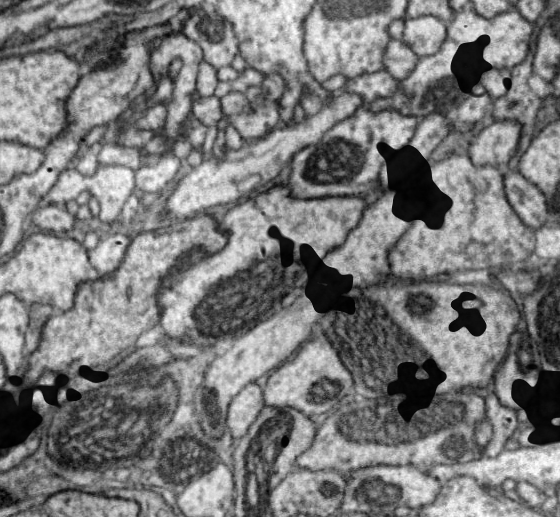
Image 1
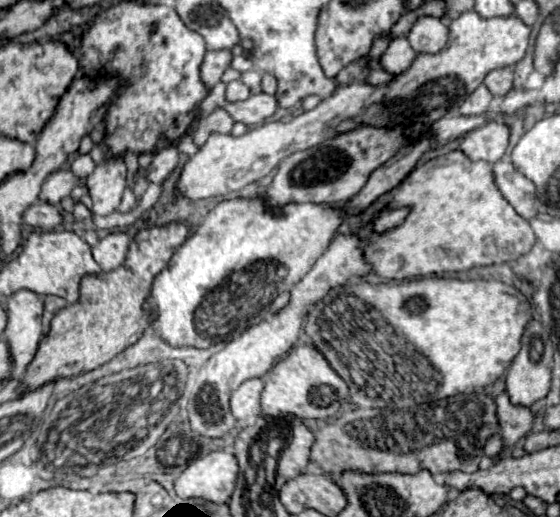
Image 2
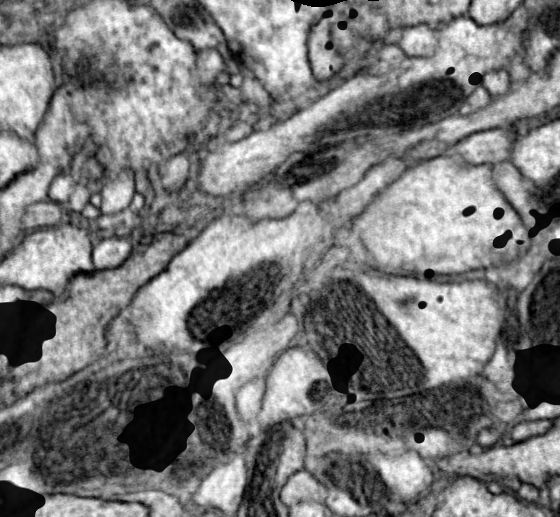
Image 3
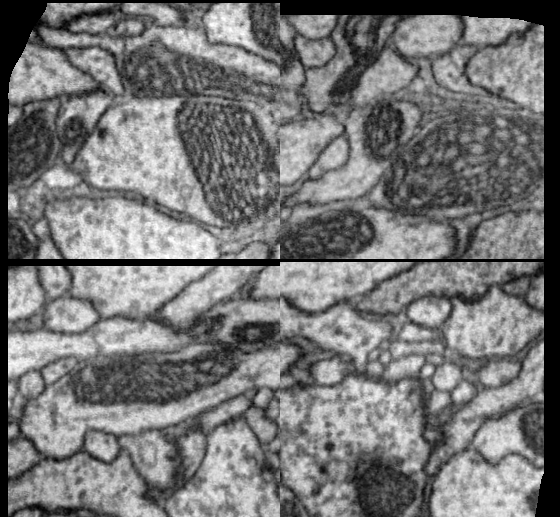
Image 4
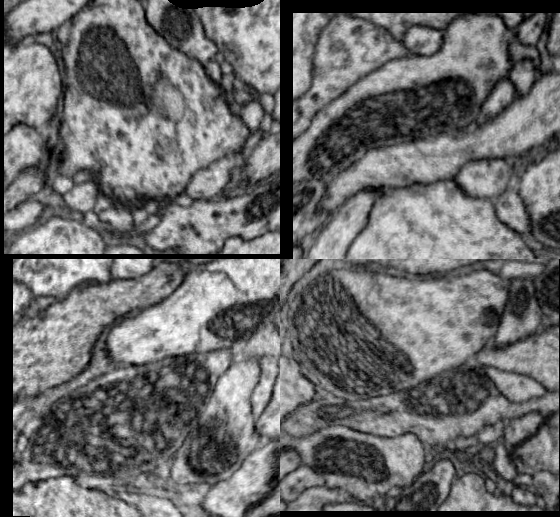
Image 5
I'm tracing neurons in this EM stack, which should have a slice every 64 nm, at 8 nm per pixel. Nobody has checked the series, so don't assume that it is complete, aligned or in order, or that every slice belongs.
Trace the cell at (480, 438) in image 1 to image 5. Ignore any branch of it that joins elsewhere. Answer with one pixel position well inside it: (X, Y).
(488, 435)

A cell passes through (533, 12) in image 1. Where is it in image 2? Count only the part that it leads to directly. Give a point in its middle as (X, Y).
(527, 9)

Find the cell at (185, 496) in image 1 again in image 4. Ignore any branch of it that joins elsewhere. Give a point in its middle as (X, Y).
(389, 71)

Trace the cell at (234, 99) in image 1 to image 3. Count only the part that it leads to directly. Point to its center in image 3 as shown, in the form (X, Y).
(252, 91)

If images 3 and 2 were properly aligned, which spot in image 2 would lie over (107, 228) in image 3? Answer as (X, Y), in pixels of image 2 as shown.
(101, 227)

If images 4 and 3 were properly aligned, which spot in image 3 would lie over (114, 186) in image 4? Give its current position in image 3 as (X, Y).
(461, 284)

